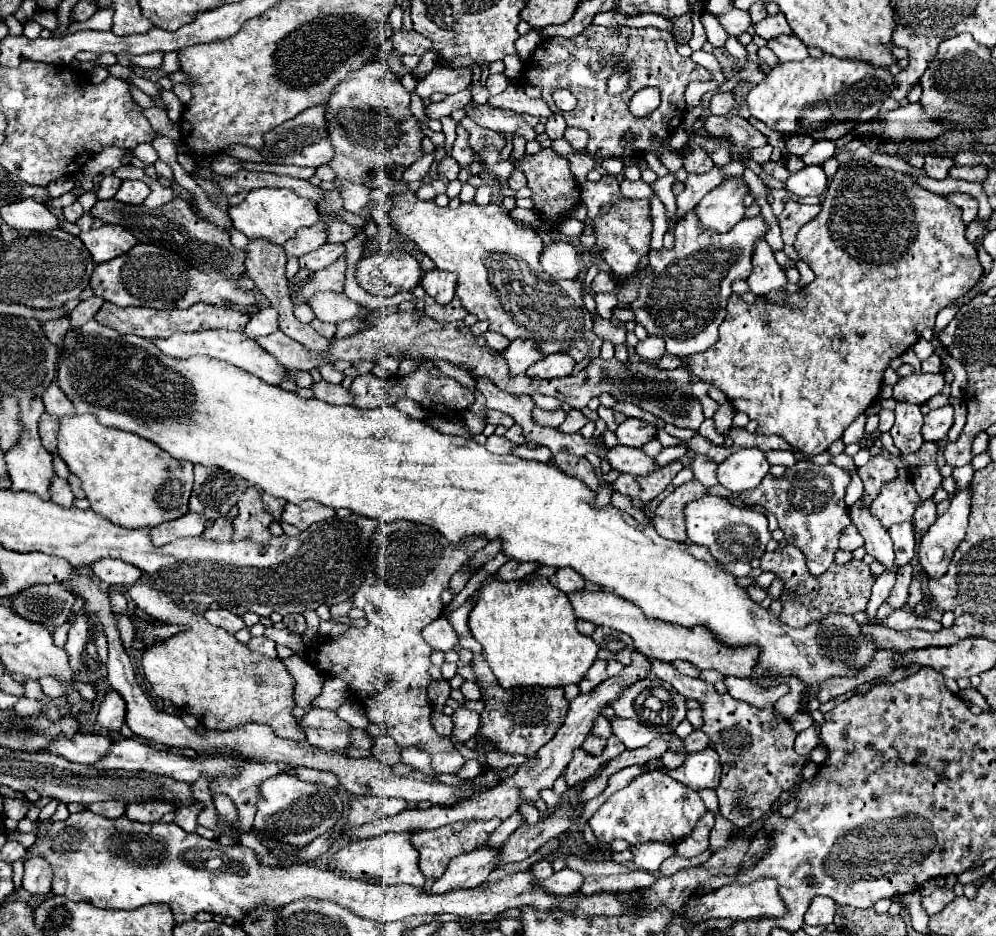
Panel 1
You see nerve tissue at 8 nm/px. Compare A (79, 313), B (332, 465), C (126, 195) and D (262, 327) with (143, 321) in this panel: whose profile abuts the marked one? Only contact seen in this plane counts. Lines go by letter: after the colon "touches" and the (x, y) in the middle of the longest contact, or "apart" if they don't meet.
A: touches (98, 310)
B: touches (119, 331)
C: apart
D: touches (246, 324)

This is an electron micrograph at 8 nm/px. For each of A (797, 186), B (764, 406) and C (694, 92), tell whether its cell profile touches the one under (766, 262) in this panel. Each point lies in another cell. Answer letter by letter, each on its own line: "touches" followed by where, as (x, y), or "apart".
A: apart
B: touches (770, 292)
C: apart

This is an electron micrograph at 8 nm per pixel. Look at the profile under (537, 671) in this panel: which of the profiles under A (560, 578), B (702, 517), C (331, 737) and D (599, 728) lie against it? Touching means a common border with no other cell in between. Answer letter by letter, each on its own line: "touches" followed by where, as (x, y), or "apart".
A: touches (557, 587)
B: apart
C: apart
D: apart

